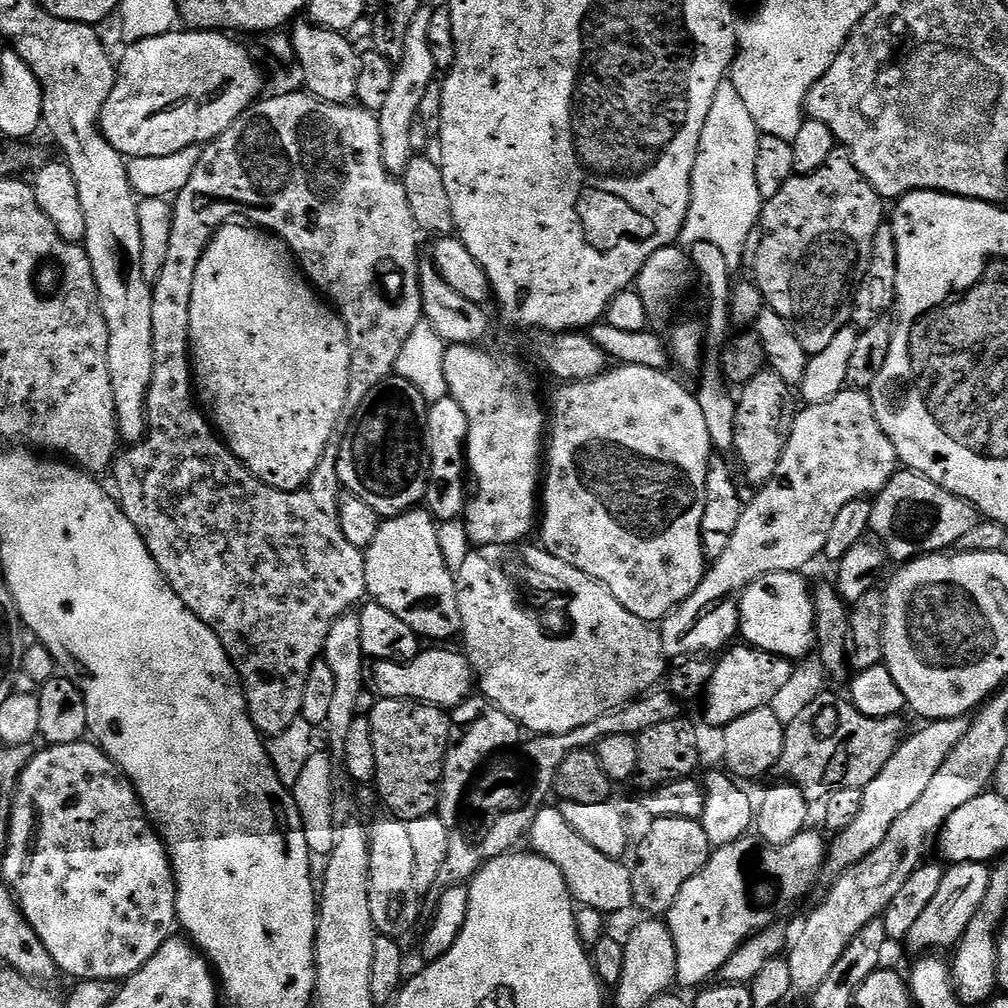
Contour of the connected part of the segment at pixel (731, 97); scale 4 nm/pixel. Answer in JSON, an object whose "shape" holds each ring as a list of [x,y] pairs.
{"shape":[[[726,78],[718,86],[718,91],[714,94],[714,102],[710,106],[710,114],[706,114],[706,126],[702,126],[702,138],[698,142],[698,158],[694,162],[694,174],[692,175],[692,197],[690,198],[690,206],[686,214],[686,222],[680,231],[679,243],[684,246],[689,246],[696,242],[711,242],[722,250],[723,257],[732,270],[738,269],[740,263],[744,260],[744,251],[748,248],[748,239],[753,239],[754,233],[757,231],[760,223],[760,210],[762,201],[758,194],[758,182],[754,182],[754,161],[758,158],[758,142],[760,141],[762,133],[754,122],[754,118],[750,114],[750,110],[744,103],[742,97],[738,94],[738,90],[734,90],[731,79]]]}

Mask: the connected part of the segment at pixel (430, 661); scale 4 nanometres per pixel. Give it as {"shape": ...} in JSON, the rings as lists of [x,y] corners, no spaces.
{"shape":[[[432,646],[429,652],[420,650],[413,660],[396,663],[390,660],[371,661],[366,676],[371,691],[382,700],[419,700],[421,704],[433,704],[435,708],[451,710],[469,699],[474,688],[474,673],[467,656],[459,651],[447,652],[447,647]]]}

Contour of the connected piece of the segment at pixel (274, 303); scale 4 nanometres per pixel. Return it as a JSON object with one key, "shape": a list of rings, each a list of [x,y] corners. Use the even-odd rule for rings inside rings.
{"shape":[[[229,222],[216,229],[198,262],[188,305],[194,392],[220,439],[269,488],[277,492],[303,488],[346,406],[352,359],[340,313],[321,299],[298,267],[292,249],[279,236],[244,222]]]}

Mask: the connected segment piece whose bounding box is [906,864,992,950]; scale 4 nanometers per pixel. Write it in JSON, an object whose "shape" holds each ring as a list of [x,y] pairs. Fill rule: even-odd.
{"shape":[[[954,864],[945,871],[942,886],[938,886],[938,894],[930,901],[930,906],[922,910],[918,922],[914,922],[914,930],[908,932],[907,947],[924,948],[920,950],[940,950],[936,948],[955,949],[966,934],[966,926],[970,926],[970,918],[982,904],[986,896],[992,868],[988,864]]]}

